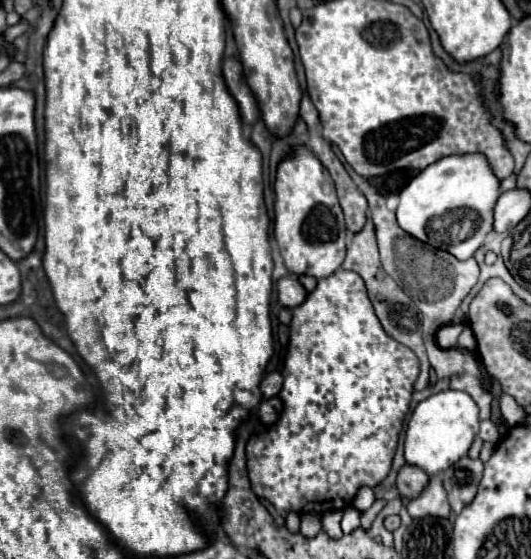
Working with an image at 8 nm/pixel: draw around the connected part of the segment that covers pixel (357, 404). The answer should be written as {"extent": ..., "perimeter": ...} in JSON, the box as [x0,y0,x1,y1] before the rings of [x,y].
{"extent":[246,269,420,513],"perimeter":[[[338,269],[336,273],[332,273],[326,279],[318,281],[318,287],[306,297],[306,301],[298,307],[292,309],[292,321],[290,321],[290,343],[288,343],[288,355],[284,361],[284,369],[282,369],[282,377],[284,377],[284,385],[278,393],[278,397],[284,403],[284,409],[280,413],[280,419],[268,427],[268,431],[252,435],[252,439],[246,443],[246,457],[248,457],[248,475],[250,475],[250,483],[256,495],[262,495],[264,499],[268,499],[276,509],[282,511],[298,511],[298,513],[324,513],[330,509],[344,509],[348,505],[352,505],[354,495],[358,493],[358,489],[362,485],[368,487],[376,487],[378,483],[382,483],[390,471],[392,465],[392,457],[398,445],[398,435],[402,431],[404,425],[404,417],[408,413],[410,407],[410,397],[414,391],[414,381],[418,377],[420,371],[420,363],[418,357],[414,355],[412,349],[408,349],[406,345],[394,341],[392,337],[388,337],[374,313],[374,307],[370,305],[370,299],[366,297],[366,287],[362,285],[362,277],[358,277],[358,273],[354,271],[346,271],[346,269]]]}

